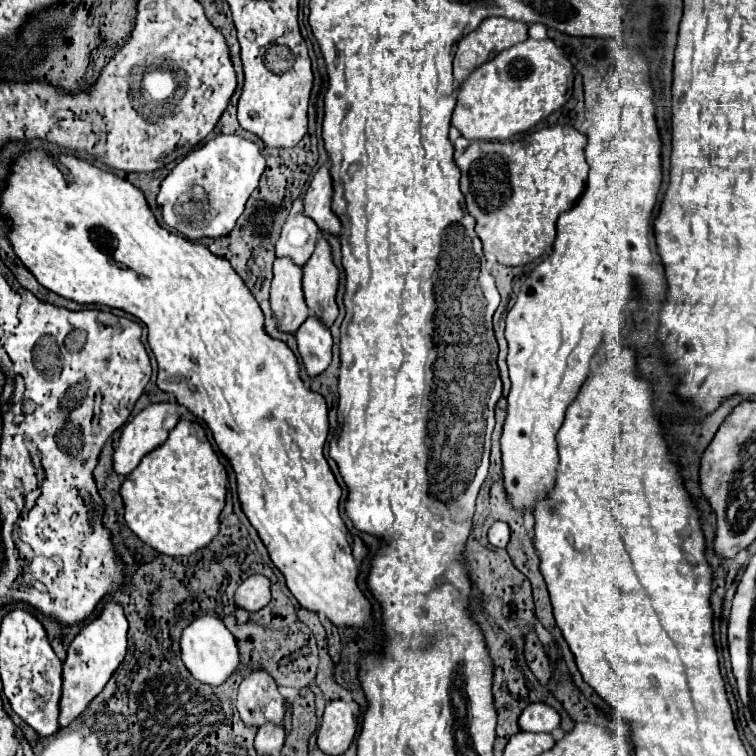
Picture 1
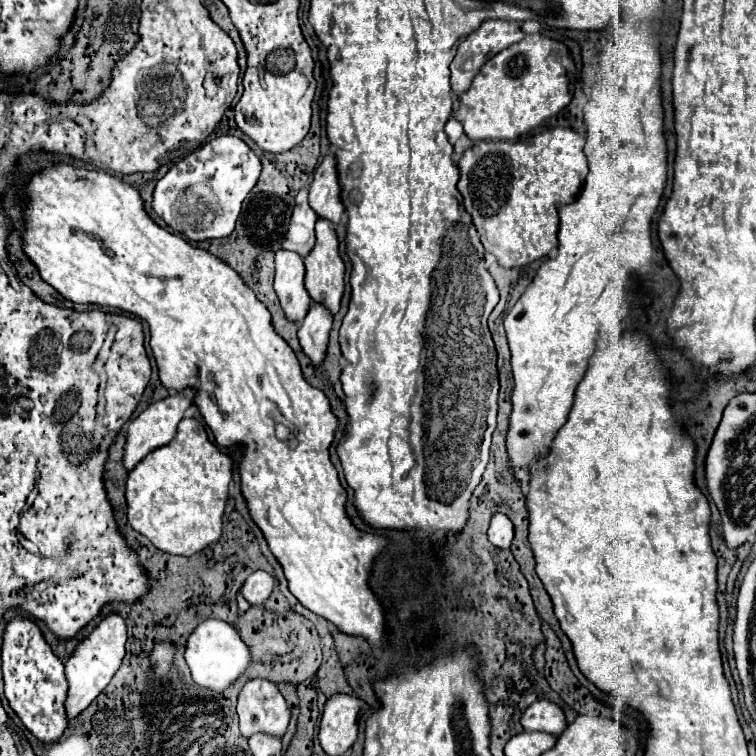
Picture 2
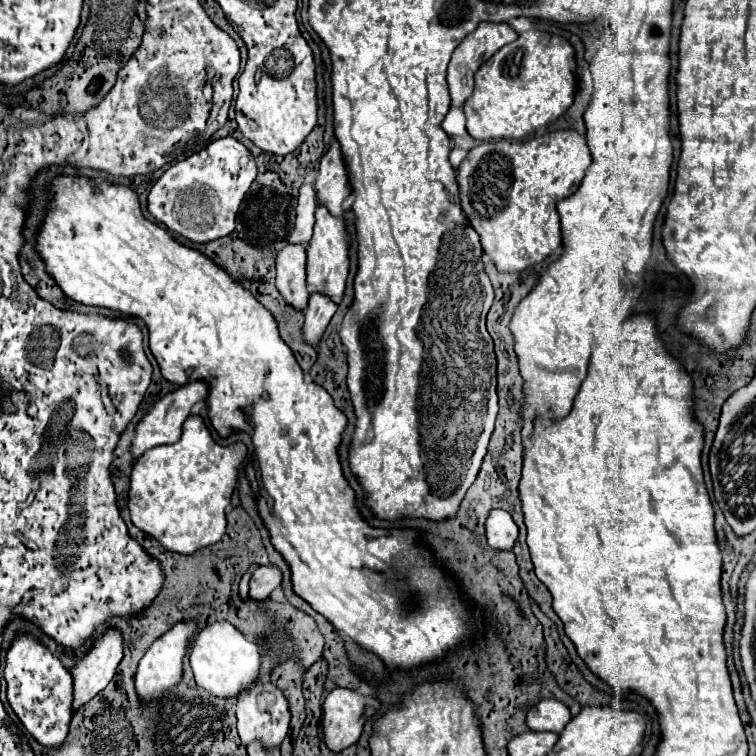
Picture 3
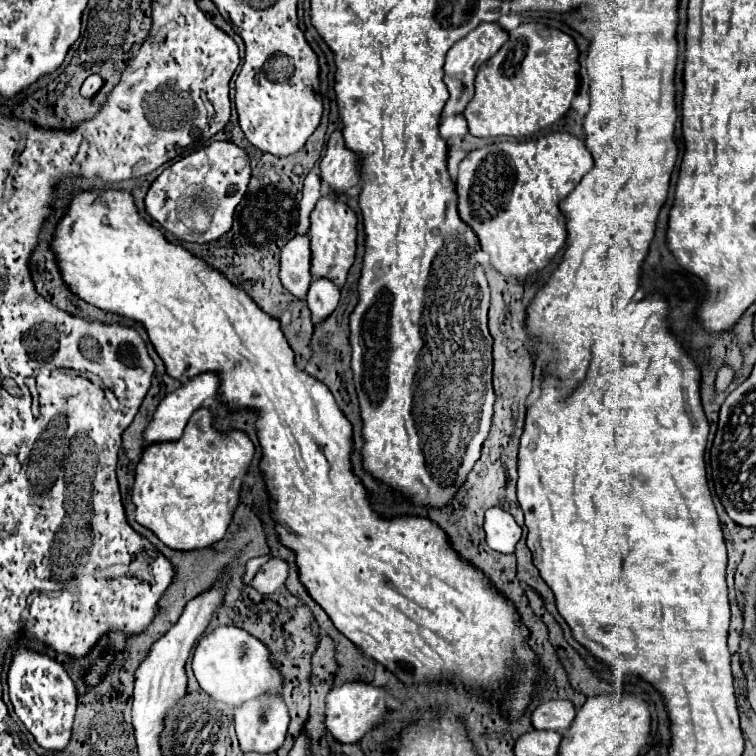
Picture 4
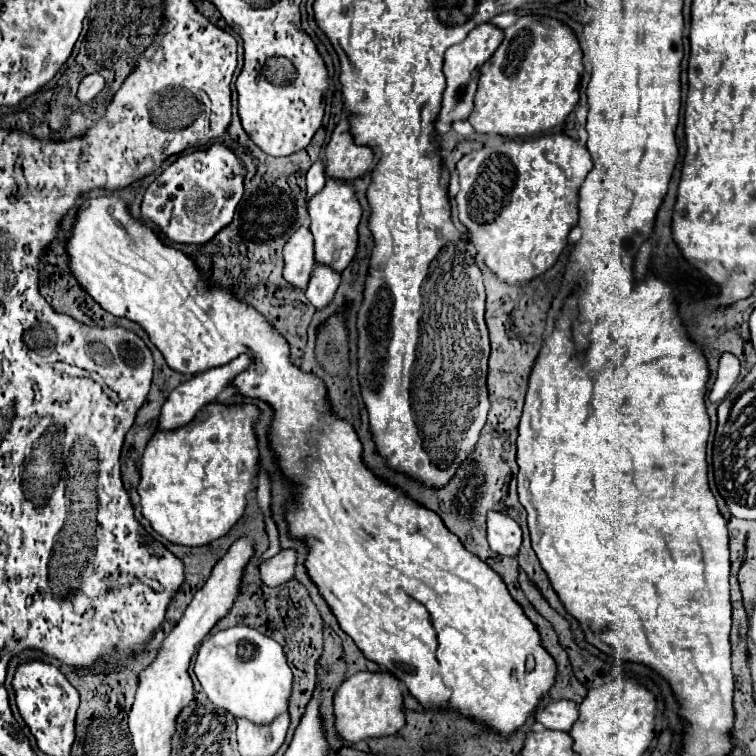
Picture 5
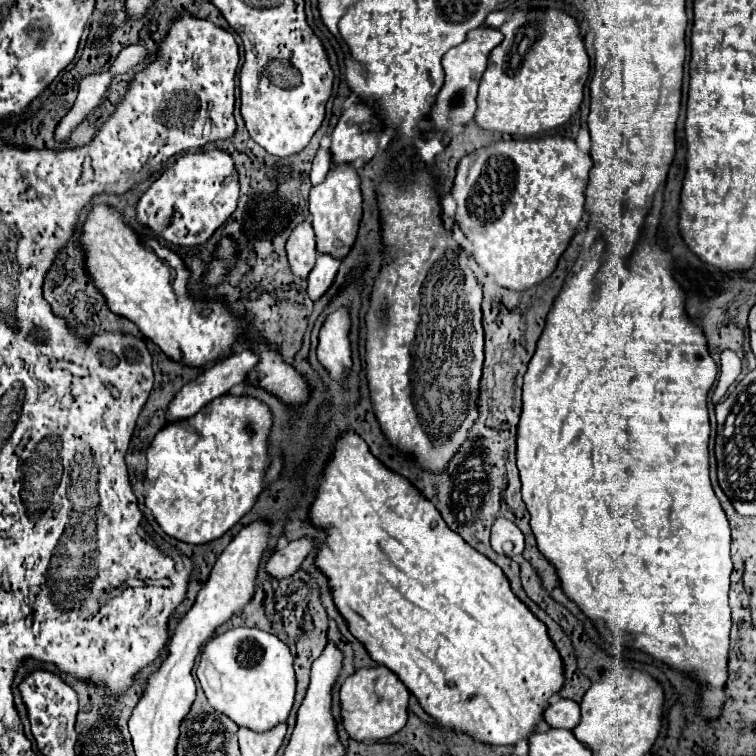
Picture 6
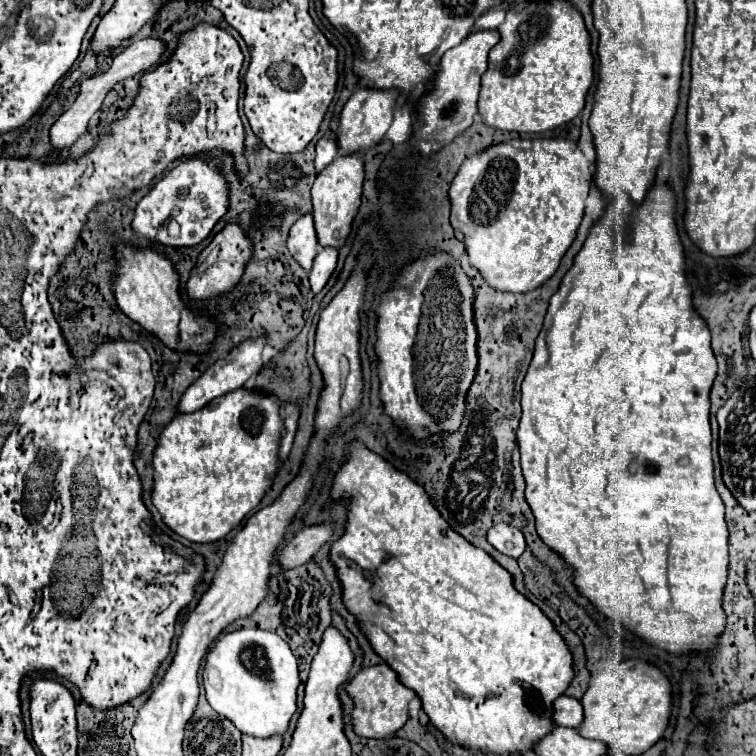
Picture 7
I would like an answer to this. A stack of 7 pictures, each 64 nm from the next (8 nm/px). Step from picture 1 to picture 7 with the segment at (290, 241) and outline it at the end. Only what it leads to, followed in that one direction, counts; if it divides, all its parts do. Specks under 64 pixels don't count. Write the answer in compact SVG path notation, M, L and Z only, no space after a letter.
M320 138L320 142L316 144L316 158L314 158L316 174L320 174L320 170L324 170L336 156L338 156L336 140L334 138Z

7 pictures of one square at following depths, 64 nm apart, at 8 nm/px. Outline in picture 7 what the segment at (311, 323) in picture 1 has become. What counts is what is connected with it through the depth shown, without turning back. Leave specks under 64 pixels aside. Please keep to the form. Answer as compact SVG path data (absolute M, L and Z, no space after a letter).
M322 248L318 252L318 256L314 258L314 266L310 270L310 288L314 294L318 294L326 282L330 280L334 268L336 268L336 262L338 262L338 252L334 248Z

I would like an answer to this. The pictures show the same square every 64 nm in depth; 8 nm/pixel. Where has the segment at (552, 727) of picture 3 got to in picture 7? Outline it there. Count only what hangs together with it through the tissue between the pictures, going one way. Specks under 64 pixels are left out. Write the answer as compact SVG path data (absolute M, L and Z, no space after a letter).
M558 696L554 700L554 712L552 712L552 720L556 726L568 726L568 728L576 728L584 718L582 712L582 704L572 698L572 696Z

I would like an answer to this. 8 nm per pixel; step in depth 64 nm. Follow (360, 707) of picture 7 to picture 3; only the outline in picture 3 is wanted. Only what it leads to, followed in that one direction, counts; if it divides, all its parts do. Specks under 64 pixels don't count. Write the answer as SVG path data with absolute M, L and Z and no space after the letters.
M344 688L332 690L324 700L324 744L332 752L342 752L344 748L356 744L366 718L378 708L380 702L372 696L360 696L358 692Z

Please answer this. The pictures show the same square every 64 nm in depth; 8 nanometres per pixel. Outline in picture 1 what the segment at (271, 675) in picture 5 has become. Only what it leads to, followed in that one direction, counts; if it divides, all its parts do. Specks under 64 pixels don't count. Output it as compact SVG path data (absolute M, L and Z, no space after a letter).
M200 616L192 620L180 638L180 656L182 662L186 664L188 672L210 686L218 686L230 678L232 672L238 668L238 646L234 636L228 632L228 628L222 624L220 618L216 616Z

